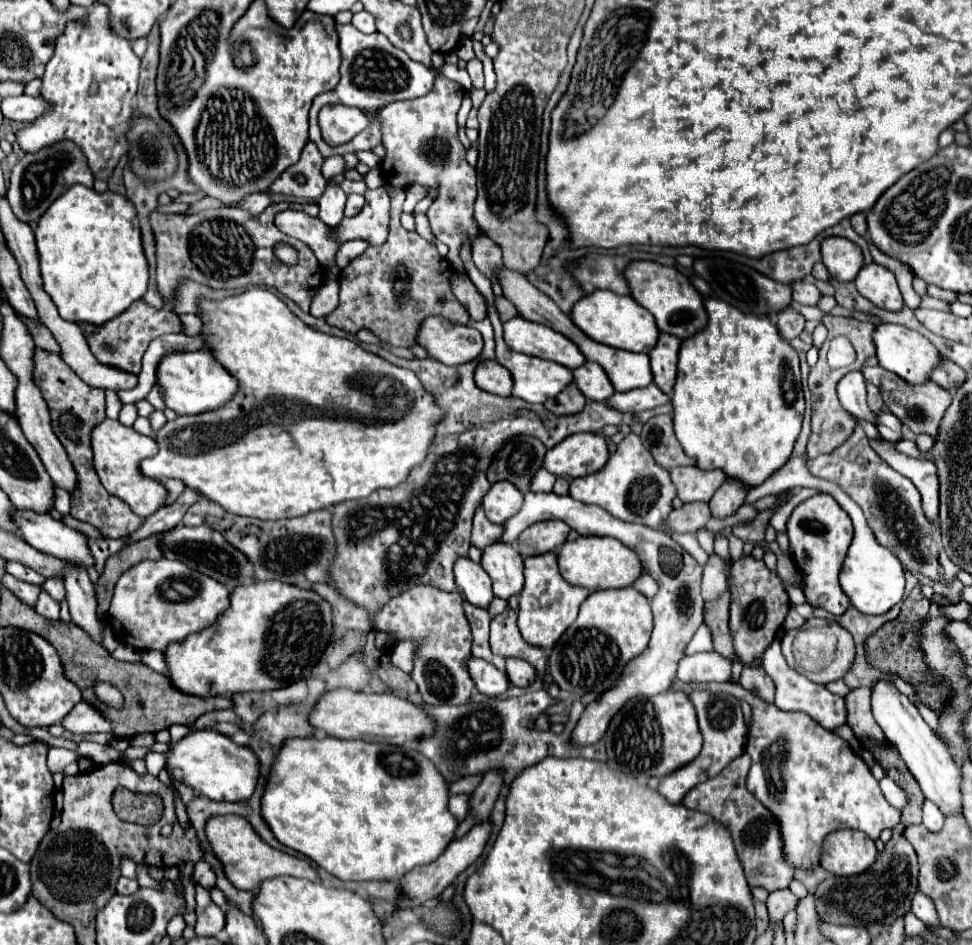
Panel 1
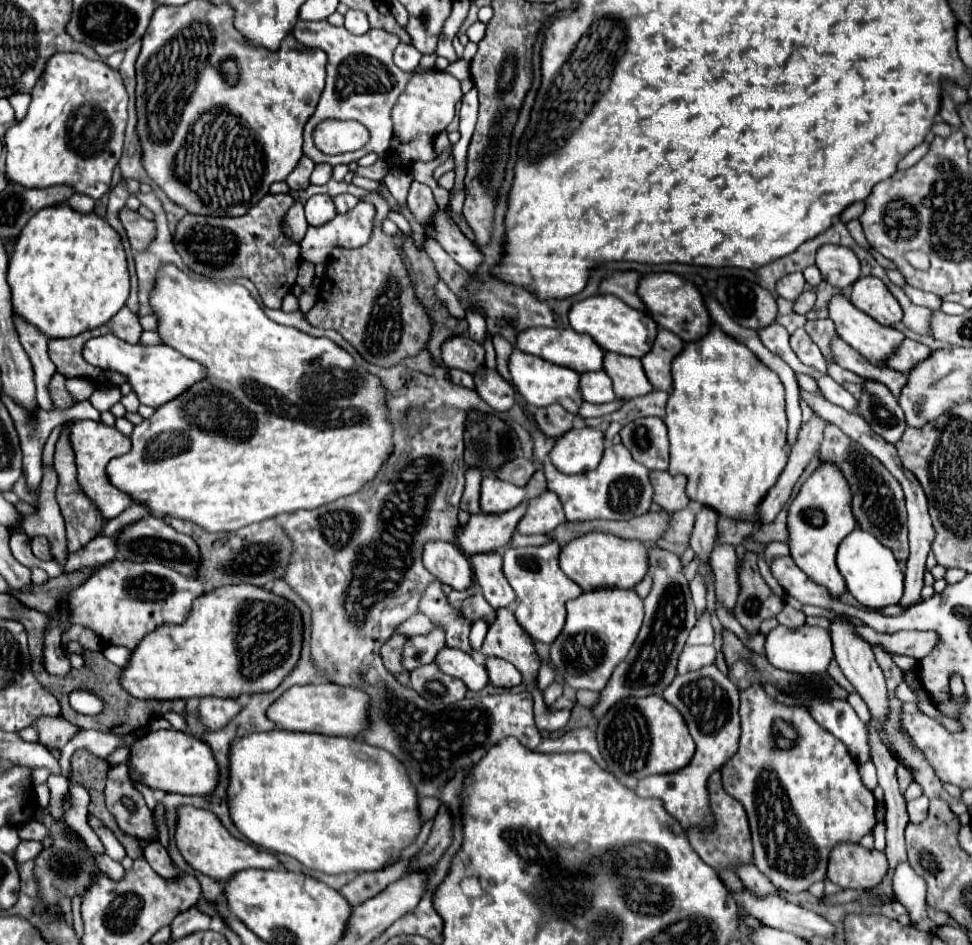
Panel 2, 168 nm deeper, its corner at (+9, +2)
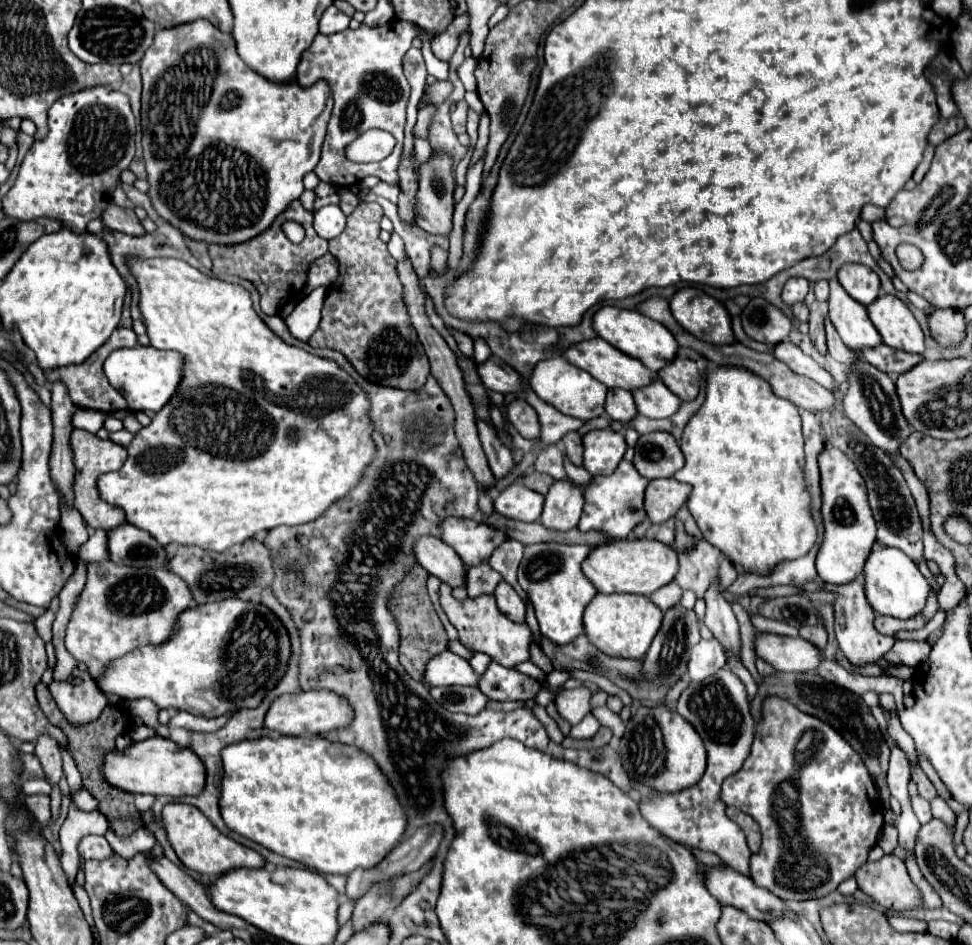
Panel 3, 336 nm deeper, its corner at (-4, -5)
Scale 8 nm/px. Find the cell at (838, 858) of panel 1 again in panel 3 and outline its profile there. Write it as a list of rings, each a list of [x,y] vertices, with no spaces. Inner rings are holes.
[[[885,855],[875,863],[865,863],[855,873],[859,889],[875,903],[893,911],[923,909],[921,891],[911,881],[905,863],[897,855]]]

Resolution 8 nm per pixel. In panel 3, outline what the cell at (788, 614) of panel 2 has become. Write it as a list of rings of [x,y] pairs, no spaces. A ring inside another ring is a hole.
[[[805,625],[803,629],[799,629],[799,635],[805,639],[805,641],[809,641],[809,643],[813,643],[817,649],[825,649],[825,645],[827,645],[827,633],[825,633],[825,629],[821,627],[821,625],[817,625],[817,627],[809,627],[809,625]]]

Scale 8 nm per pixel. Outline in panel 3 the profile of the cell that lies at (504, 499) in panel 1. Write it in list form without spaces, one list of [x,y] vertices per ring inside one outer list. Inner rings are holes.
[[[513,483],[495,497],[495,509],[511,519],[537,521],[543,511],[543,495],[527,489],[521,483]]]

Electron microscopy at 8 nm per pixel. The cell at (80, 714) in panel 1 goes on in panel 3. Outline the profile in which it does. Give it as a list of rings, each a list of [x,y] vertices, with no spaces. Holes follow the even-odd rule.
[[[39,737],[35,743],[35,757],[39,759],[45,777],[49,779],[53,791],[59,789],[59,779],[63,777],[63,767],[61,767],[61,755],[59,755],[59,745],[53,737]]]

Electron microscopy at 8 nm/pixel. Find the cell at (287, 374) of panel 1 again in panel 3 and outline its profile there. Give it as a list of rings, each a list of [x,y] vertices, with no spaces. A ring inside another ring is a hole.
[[[127,257],[125,263],[131,275],[137,279],[139,311],[147,327],[151,345],[155,349],[171,349],[181,353],[183,375],[171,401],[161,411],[157,411],[155,417],[151,419],[151,425],[135,433],[133,441],[127,445],[125,465],[119,471],[105,473],[97,479],[97,491],[105,503],[121,507],[125,511],[127,523],[147,531],[163,547],[167,547],[169,543],[179,543],[179,545],[195,545],[207,551],[225,551],[231,545],[243,543],[261,531],[271,531],[279,525],[301,525],[301,523],[315,521],[315,517],[327,511],[331,503],[335,503],[339,497],[347,493],[347,489],[355,487],[355,481],[359,481],[365,465],[371,463],[371,457],[375,455],[375,445],[371,441],[373,425],[367,413],[367,397],[363,389],[355,385],[355,381],[345,371],[341,371],[333,361],[311,355],[299,347],[291,347],[285,341],[281,341],[275,333],[271,333],[271,329],[267,329],[267,325],[263,325],[259,315],[253,311],[251,297],[241,285],[225,283],[221,279],[203,275],[201,271],[197,271],[195,267],[191,267],[181,259]]]

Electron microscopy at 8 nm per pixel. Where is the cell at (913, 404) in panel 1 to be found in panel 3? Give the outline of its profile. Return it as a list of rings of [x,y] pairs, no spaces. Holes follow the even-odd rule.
[[[825,317],[825,335],[827,335],[827,353],[843,365],[853,365],[855,353],[847,345],[843,345],[841,337],[835,333],[835,327],[831,325],[831,321],[827,317]]]

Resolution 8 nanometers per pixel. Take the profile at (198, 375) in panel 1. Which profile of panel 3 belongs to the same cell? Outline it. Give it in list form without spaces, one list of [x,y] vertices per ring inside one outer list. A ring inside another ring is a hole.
[[[133,347],[133,349],[117,349],[105,361],[105,375],[109,383],[127,399],[131,411],[159,411],[175,393],[179,385],[179,353],[173,351],[157,351],[155,347]]]

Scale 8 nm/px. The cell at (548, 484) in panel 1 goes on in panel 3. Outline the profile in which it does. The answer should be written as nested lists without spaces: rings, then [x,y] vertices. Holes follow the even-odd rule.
[[[477,419],[477,429],[479,429],[483,451],[489,459],[489,467],[491,467],[495,479],[505,477],[515,467],[513,457],[511,457],[511,449],[497,437],[495,429],[487,421]]]

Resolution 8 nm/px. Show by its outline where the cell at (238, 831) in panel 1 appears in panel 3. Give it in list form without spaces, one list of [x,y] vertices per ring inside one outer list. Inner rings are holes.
[[[167,803],[161,813],[163,829],[167,833],[167,841],[171,843],[173,851],[177,853],[179,861],[193,871],[205,873],[209,877],[219,877],[231,869],[237,867],[263,867],[265,861],[259,853],[255,853],[249,847],[243,847],[241,843],[229,839],[227,835],[219,833],[213,823],[193,805],[187,803]]]

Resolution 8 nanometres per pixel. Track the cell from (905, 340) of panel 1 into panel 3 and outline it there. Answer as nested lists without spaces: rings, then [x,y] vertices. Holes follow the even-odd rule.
[[[837,279],[829,281],[829,319],[849,349],[881,345],[881,337],[867,317],[865,305],[851,299]]]

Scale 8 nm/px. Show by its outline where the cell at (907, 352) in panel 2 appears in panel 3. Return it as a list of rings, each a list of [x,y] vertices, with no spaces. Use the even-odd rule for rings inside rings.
[[[877,345],[877,347],[865,347],[863,349],[863,359],[867,359],[873,367],[877,367],[879,371],[885,373],[905,373],[907,369],[915,367],[919,361],[923,361],[923,357],[919,355],[911,355],[907,351],[897,351],[891,349],[887,345]]]

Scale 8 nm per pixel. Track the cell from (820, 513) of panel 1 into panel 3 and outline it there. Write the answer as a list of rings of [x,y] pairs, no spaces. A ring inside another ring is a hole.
[[[825,447],[819,455],[821,487],[823,487],[823,525],[825,539],[817,553],[817,573],[825,583],[845,585],[863,573],[863,565],[873,549],[877,525],[867,501],[867,489],[855,463],[839,449]]]

